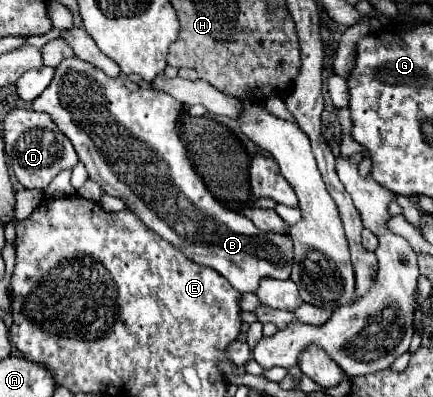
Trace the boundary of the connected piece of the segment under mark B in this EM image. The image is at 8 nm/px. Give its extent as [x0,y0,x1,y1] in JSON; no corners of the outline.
[32,61,294,293]

